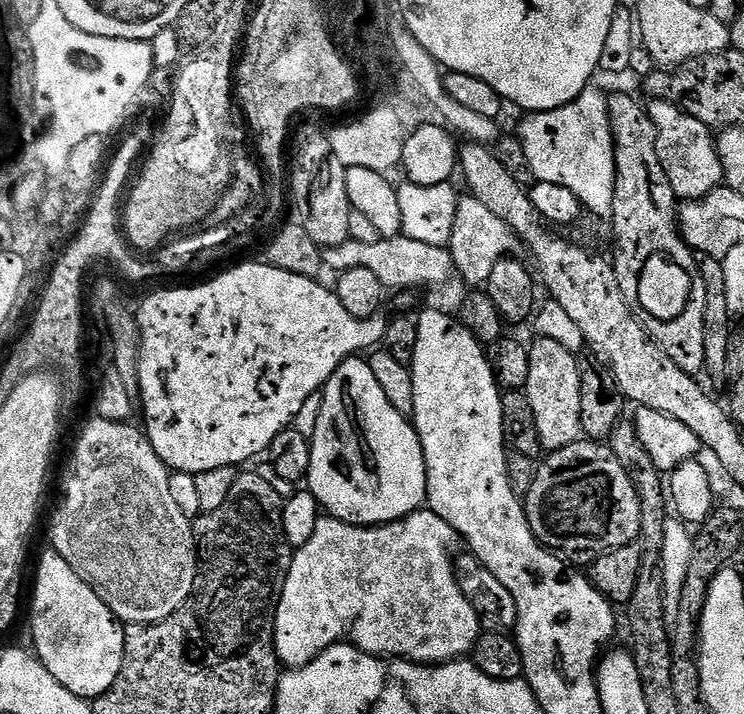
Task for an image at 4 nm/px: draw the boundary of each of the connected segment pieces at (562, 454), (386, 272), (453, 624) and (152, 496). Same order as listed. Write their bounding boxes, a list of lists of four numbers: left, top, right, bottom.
[[522,438,640,566],[322,235,454,289],[274,510,482,670],[52,418,198,624]]

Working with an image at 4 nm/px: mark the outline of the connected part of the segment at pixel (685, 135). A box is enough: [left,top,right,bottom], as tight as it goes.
[647,100,724,202]

